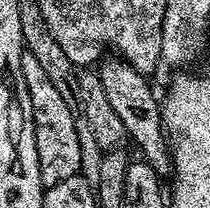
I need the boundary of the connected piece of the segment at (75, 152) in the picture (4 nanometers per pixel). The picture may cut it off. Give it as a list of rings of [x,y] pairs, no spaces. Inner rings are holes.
[[[23,52],[20,67],[24,75],[24,83],[28,87],[28,99],[32,99],[32,119],[34,120],[34,134],[36,135],[36,155],[40,163],[40,179],[43,186],[50,189],[63,182],[64,179],[70,179],[72,176],[83,172],[80,135],[74,126],[76,114],[68,111],[68,103],[64,103],[60,91],[56,91],[56,87],[52,87],[52,79],[48,79],[48,75],[44,75],[36,55]],[[58,125],[60,125],[60,135],[56,135]],[[48,133],[50,133],[52,147],[54,147],[54,141],[56,141],[56,143],[62,143],[62,149],[42,149],[42,135],[48,135]]]

